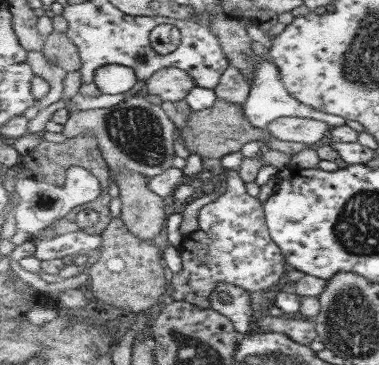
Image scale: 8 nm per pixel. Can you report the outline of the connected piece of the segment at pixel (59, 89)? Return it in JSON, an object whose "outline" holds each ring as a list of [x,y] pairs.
{"outline":[[[30,51],[29,63],[35,68],[35,73],[43,77],[50,85],[48,94],[38,101],[36,105],[38,109],[45,109],[49,105],[58,103],[60,99],[64,99],[68,70],[46,58],[44,51]]]}

